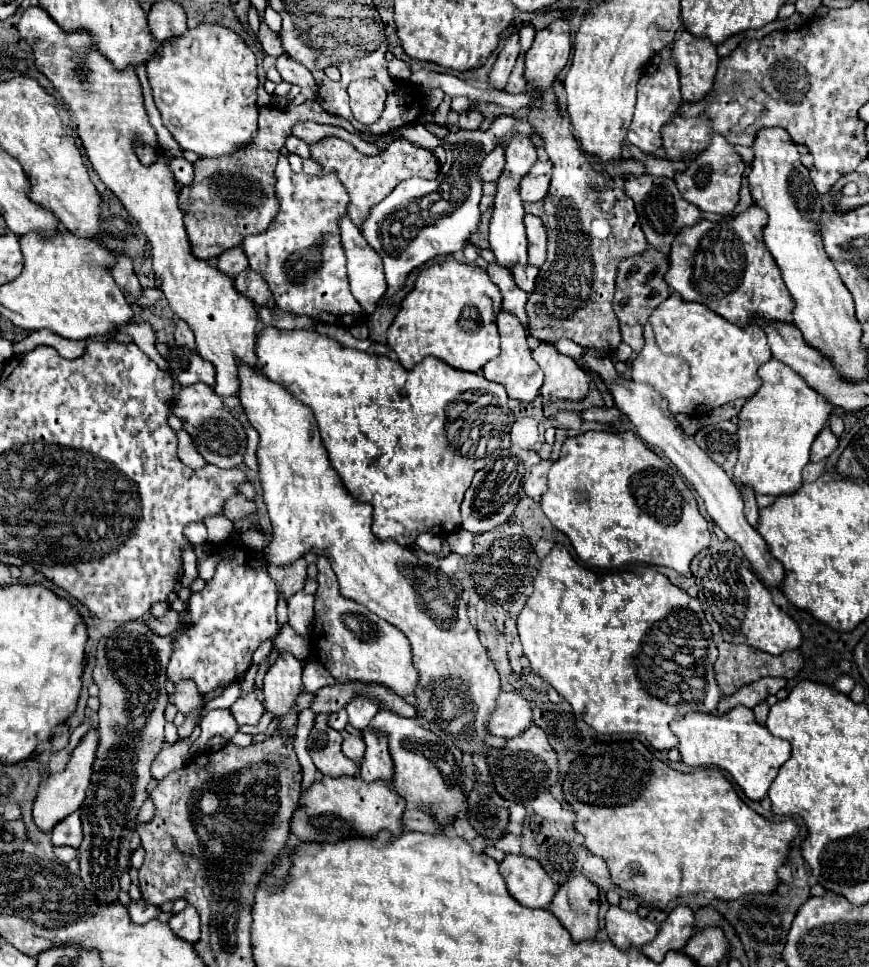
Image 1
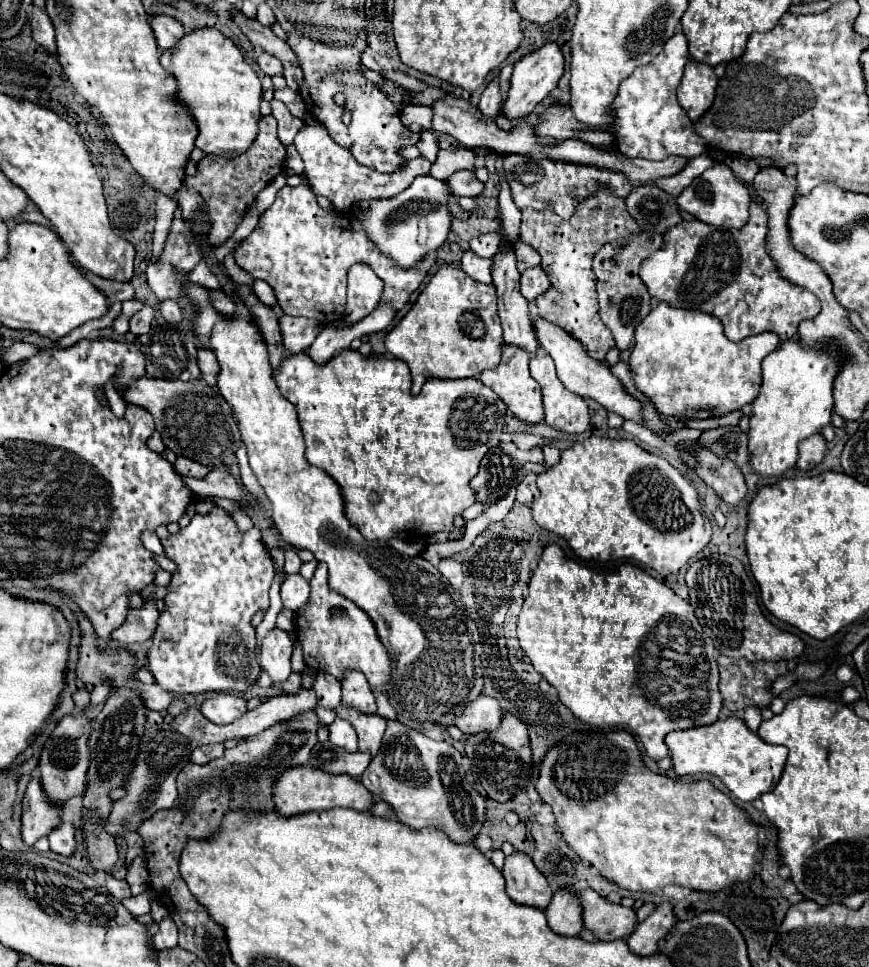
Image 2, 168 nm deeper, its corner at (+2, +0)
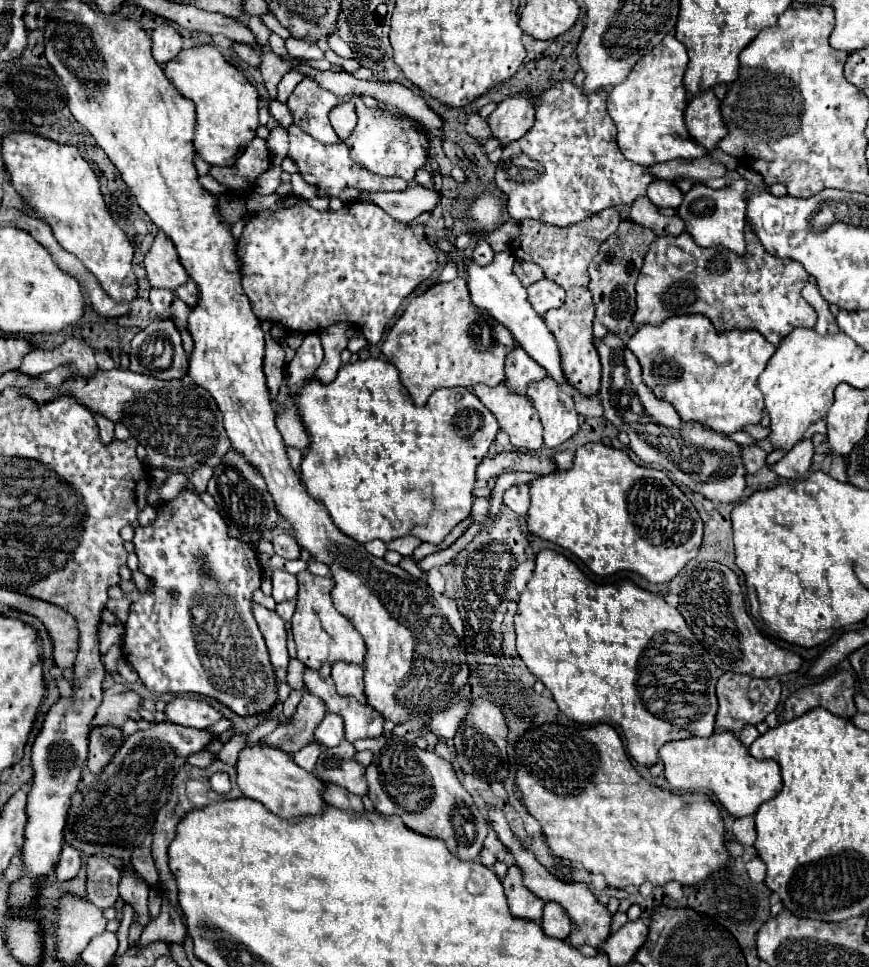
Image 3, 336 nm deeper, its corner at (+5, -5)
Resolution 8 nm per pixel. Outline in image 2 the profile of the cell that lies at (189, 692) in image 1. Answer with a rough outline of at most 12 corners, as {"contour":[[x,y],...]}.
{"contour":[[143,684],[143,704],[165,712],[173,696],[159,684]]}

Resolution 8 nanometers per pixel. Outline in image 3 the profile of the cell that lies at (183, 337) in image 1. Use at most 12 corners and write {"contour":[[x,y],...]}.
{"contour":[[150,289],[150,303],[158,315],[170,309],[174,293]]}

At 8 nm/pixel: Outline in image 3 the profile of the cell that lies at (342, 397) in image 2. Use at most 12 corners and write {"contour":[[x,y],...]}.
{"contour":[[368,357],[292,395],[300,479],[356,539],[442,543],[500,425]]}

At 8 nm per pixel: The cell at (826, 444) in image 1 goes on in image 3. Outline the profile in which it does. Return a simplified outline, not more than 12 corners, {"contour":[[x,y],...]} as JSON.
{"contour":[[794,445],[772,469],[786,479],[808,477],[814,445]]}

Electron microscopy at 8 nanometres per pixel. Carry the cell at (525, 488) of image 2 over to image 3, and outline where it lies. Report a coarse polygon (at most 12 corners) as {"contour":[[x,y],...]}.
{"contour":[[514,485],[504,493],[504,505],[526,515],[528,485]]}

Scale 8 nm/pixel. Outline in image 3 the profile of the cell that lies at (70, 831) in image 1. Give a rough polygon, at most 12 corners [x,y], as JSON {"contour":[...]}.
{"contour":[[64,843],[54,867],[58,881],[76,877],[80,851]]}

